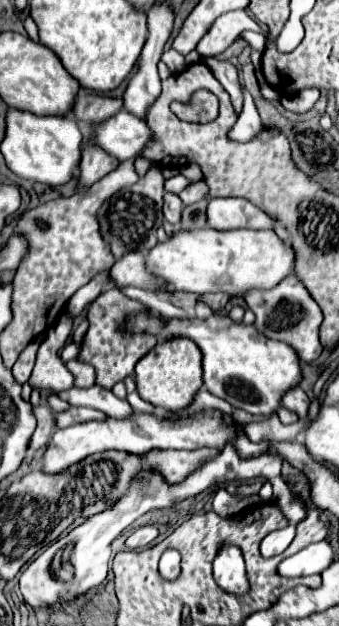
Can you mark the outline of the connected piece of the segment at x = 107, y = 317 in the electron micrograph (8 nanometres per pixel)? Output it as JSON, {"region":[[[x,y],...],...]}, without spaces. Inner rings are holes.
{"region":[[[118,289],[106,291],[102,293],[96,301],[90,303],[88,309],[88,321],[90,321],[90,329],[84,337],[82,349],[80,349],[80,361],[90,363],[96,369],[96,383],[112,389],[114,383],[126,379],[128,375],[134,373],[134,365],[150,351],[154,349],[154,345],[158,343],[156,337],[152,335],[126,335],[122,331],[118,331],[118,323],[124,315],[130,315],[134,311],[144,311],[146,305],[128,299],[126,295],[122,295]]]}

